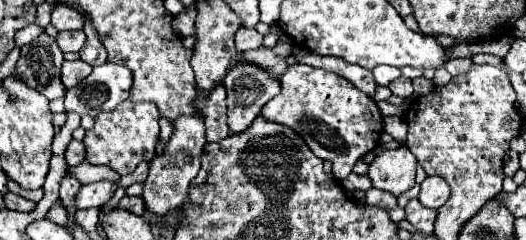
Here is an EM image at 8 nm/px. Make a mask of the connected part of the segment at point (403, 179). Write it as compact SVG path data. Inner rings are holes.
M401 146L397 150L385 150L381 156L377 156L369 164L369 178L375 188L401 196L413 188L415 168L415 156L411 150L407 150L407 146Z

